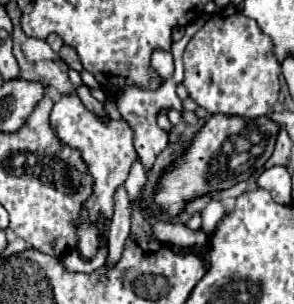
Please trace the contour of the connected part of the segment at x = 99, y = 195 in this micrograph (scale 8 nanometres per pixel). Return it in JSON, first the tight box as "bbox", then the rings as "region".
{"bbox":[50,94,138,260],"region":[[[62,94],[56,100],[56,104],[50,112],[50,126],[62,144],[66,144],[70,148],[78,148],[78,152],[94,180],[90,198],[86,198],[86,202],[82,204],[82,212],[86,212],[86,216],[80,214],[74,220],[74,228],[76,228],[76,236],[78,236],[78,250],[86,260],[92,260],[98,254],[98,244],[100,244],[98,220],[102,220],[104,236],[108,238],[114,204],[116,204],[114,194],[126,182],[126,178],[132,170],[132,164],[138,160],[138,154],[134,150],[134,130],[124,118],[100,120],[100,116],[96,116],[82,104],[78,94]]]}

